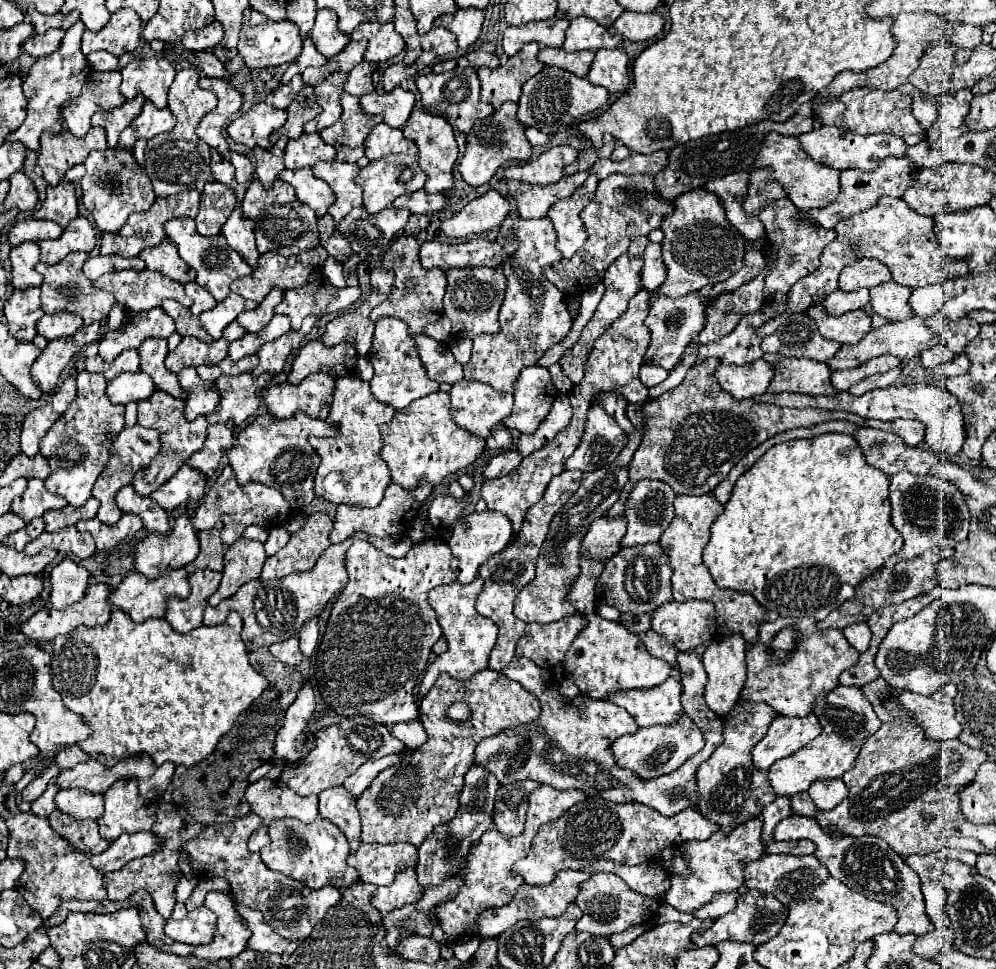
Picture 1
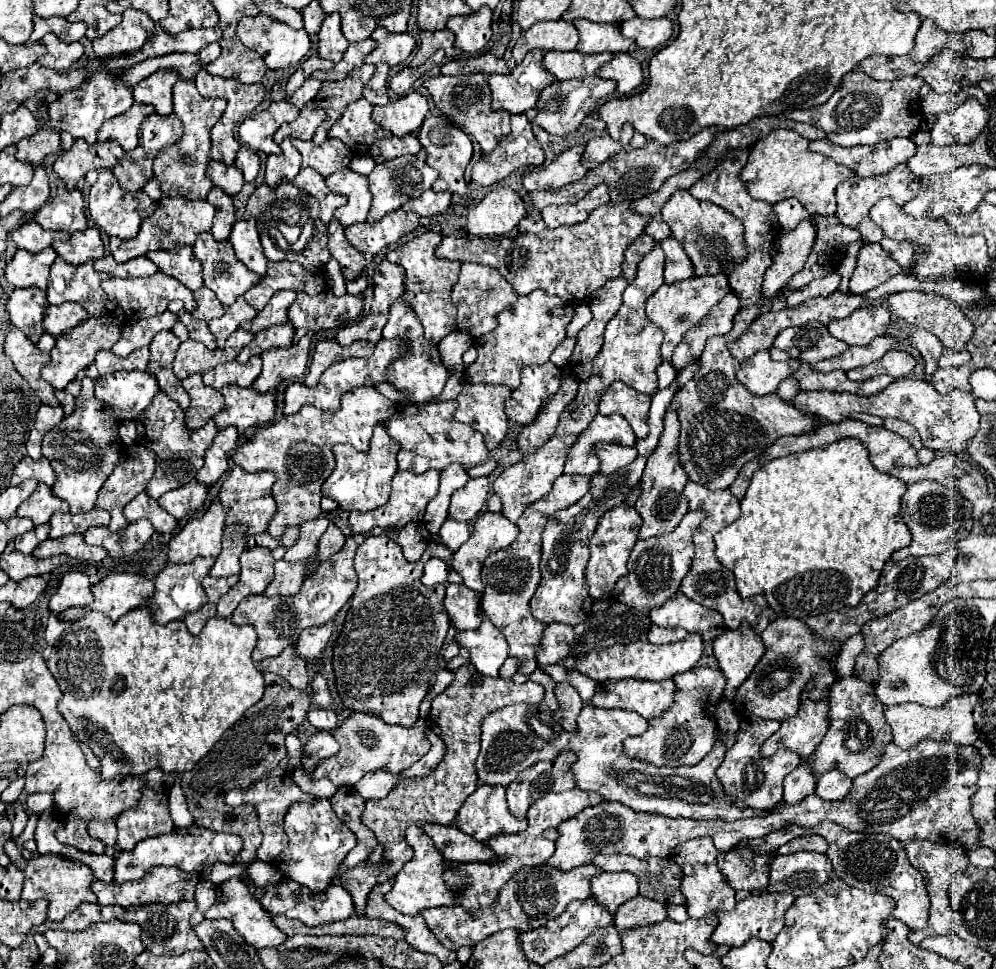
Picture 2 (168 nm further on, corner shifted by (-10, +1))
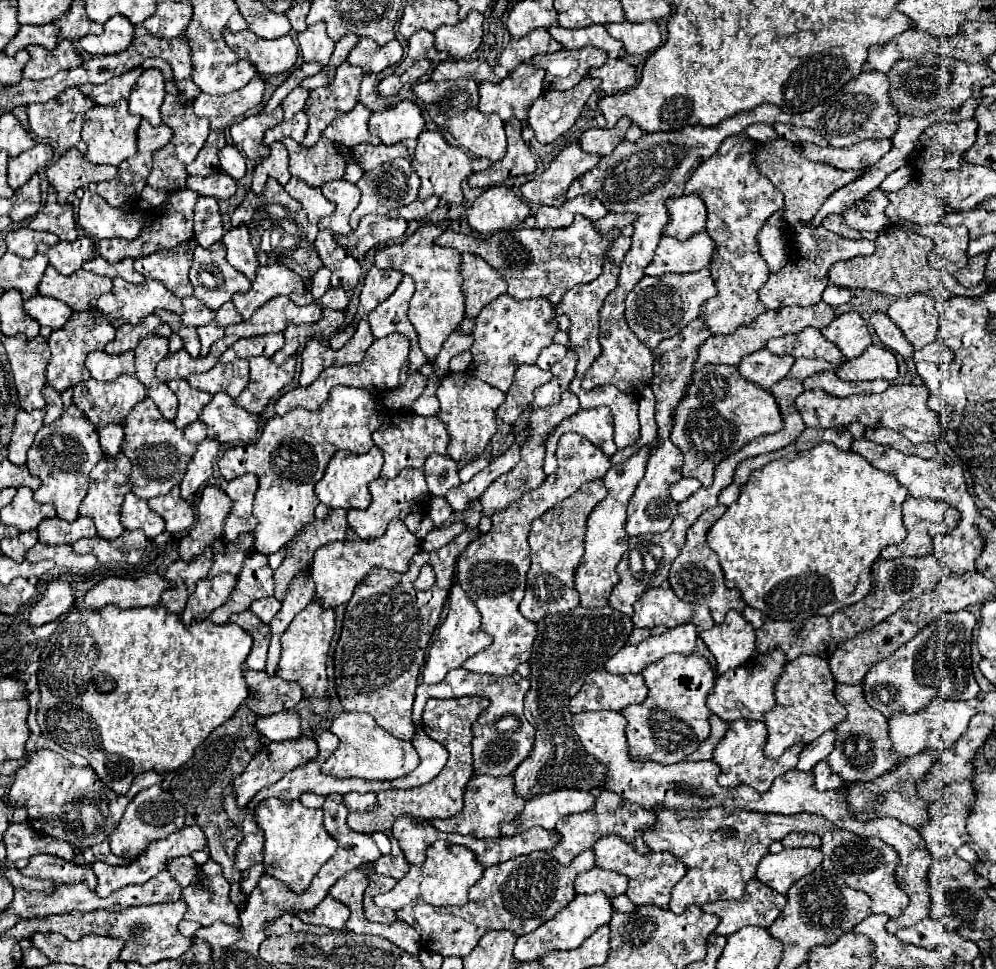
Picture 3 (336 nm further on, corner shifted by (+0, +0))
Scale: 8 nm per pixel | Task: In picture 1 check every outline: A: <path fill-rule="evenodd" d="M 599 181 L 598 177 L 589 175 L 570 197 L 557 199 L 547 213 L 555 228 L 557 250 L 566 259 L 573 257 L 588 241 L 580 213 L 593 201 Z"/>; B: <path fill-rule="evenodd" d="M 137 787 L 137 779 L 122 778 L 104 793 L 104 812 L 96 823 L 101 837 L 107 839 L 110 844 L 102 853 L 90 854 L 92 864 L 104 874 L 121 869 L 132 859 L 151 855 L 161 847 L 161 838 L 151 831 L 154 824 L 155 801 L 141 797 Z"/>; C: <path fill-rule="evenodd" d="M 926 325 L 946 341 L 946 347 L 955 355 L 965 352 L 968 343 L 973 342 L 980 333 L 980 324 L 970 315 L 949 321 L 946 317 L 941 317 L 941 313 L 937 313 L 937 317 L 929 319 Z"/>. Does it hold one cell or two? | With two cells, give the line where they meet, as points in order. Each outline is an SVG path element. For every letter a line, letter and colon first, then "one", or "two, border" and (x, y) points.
A: one
B: two, border (150, 831), (122, 833), (110, 842)
C: one

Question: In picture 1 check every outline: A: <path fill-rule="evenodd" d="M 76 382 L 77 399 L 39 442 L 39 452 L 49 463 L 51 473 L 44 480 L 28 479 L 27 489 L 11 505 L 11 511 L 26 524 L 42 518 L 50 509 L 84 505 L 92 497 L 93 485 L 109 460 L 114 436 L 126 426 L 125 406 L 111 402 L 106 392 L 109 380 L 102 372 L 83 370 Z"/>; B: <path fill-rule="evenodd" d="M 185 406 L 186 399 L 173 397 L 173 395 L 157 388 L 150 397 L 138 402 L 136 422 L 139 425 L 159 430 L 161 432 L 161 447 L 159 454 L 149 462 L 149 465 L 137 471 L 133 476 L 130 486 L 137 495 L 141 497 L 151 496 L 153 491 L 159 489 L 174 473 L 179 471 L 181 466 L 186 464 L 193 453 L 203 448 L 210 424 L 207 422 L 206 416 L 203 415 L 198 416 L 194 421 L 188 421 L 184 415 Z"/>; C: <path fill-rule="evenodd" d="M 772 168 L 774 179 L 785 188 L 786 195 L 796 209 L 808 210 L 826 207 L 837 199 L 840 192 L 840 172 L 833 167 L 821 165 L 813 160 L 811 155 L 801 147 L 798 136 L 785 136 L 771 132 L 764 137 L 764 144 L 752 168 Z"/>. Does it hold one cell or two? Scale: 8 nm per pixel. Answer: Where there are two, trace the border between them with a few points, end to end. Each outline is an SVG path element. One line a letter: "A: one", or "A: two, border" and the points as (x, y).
A: two, border (44, 480), (44, 486), (51, 492), (61, 496), (68, 504)
B: one
C: one

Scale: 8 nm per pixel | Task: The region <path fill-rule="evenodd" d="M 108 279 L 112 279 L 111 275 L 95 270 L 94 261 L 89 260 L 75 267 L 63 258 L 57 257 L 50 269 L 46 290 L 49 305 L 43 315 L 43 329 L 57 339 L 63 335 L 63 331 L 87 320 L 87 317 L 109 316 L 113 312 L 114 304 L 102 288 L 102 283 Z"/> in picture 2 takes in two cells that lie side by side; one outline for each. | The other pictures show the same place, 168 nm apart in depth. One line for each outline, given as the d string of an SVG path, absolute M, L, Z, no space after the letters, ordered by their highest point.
M57 257L50 269L48 288L46 290L47 300L51 305L62 304L63 302L81 304L83 309L89 313L89 317L109 316L113 312L114 304L102 288L102 283L108 279L112 279L111 275L95 270L94 261L89 260L87 263L75 267L73 264L63 260L63 258Z
M63 302L57 305L47 305L43 315L43 329L57 339L63 331L73 328L76 324L87 320L89 313L76 302Z

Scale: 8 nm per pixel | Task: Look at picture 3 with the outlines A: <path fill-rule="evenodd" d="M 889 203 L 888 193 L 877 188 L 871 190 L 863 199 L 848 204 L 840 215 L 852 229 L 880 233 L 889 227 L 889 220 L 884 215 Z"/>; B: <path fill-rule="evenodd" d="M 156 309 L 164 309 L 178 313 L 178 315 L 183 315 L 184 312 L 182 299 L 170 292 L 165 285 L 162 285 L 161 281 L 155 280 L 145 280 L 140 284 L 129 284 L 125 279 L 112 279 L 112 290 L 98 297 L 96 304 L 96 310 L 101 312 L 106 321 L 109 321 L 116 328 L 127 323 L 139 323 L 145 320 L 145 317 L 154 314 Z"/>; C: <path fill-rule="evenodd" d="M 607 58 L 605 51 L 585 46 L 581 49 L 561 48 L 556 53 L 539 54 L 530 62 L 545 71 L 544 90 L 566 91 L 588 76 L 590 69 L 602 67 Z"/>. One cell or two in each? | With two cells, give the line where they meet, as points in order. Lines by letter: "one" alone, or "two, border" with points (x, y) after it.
A: one
B: one
C: one

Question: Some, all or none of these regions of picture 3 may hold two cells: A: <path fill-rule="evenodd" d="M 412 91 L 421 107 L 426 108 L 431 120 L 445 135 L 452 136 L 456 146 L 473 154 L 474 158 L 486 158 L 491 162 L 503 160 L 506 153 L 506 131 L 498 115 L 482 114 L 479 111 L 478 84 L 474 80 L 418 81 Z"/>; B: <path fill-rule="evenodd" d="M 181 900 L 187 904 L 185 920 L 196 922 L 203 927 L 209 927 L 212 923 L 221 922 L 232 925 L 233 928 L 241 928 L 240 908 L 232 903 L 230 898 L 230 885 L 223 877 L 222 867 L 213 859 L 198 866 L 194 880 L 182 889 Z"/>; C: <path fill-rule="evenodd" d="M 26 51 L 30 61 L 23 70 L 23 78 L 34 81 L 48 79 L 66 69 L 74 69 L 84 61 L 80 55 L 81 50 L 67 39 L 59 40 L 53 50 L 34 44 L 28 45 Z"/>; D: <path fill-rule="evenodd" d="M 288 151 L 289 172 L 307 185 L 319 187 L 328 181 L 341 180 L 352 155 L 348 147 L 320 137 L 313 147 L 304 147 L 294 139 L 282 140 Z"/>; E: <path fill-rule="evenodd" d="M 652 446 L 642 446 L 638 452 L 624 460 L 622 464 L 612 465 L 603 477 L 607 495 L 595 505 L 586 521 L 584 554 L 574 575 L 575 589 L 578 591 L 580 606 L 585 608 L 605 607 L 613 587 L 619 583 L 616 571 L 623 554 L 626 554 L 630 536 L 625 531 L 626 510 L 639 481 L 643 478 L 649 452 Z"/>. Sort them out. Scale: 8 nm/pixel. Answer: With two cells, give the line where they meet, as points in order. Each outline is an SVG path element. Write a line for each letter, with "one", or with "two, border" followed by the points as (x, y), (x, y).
A: one
B: one
C: one
D: one
E: one

